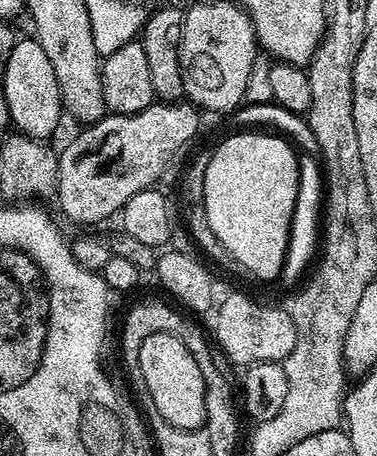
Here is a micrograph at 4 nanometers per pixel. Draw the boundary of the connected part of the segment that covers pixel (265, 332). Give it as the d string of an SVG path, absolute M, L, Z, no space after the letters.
M230 292L226 297L219 299L216 304L216 311L213 313L214 316L214 336L213 339L216 341L218 339L218 344L222 347L222 352L227 356L228 359L231 360L234 364L242 364L241 366L249 366L252 364L277 364L283 360L288 358L288 354L292 354L292 350L296 346L296 334L298 331L296 330L296 326L292 322L292 318L290 317L289 311L285 307L277 308L274 304L257 304L256 301L253 300L250 296L245 296L242 292Z

